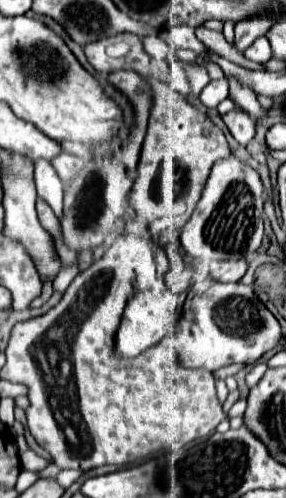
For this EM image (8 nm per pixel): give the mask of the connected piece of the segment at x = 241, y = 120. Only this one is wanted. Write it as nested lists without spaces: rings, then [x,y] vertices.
[[[234,108],[234,110],[230,110],[228,114],[224,114],[222,120],[224,120],[224,124],[228,126],[230,134],[234,136],[234,140],[236,140],[238,144],[246,146],[246,144],[254,138],[254,132],[256,132],[256,130],[254,130],[254,120],[252,120],[244,110]]]

